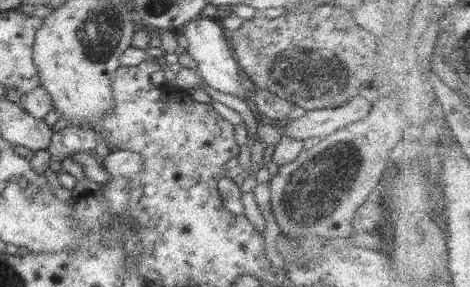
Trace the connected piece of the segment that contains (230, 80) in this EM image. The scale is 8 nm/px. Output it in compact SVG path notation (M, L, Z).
M211 18L204 20L195 20L195 22L187 22L180 30L177 31L187 41L187 49L185 50L189 56L195 60L198 75L211 88L231 94L240 98L249 104L252 91L245 90L238 81L238 63L229 48L226 31L215 24Z

